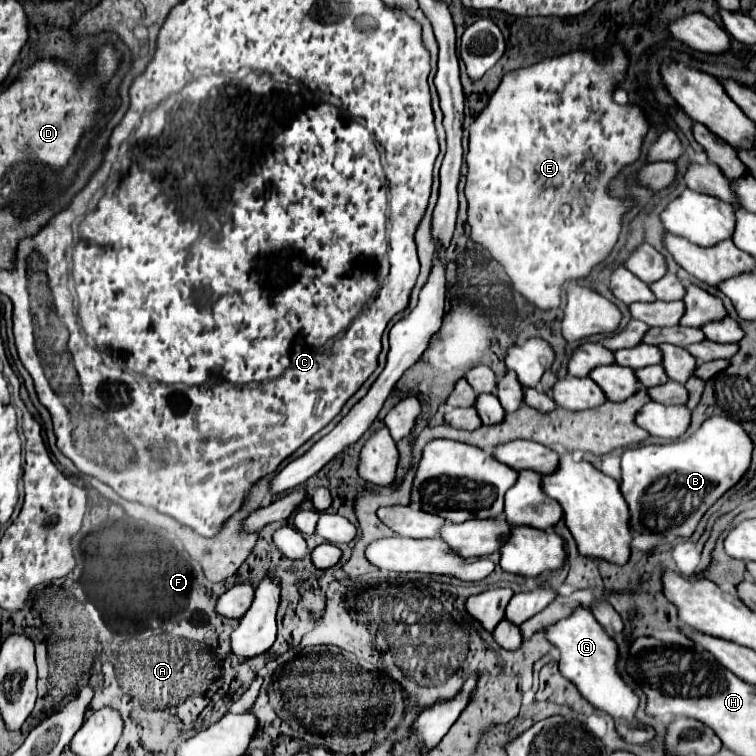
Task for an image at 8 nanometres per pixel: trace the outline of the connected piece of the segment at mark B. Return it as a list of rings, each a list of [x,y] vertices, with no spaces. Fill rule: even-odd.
[[[713,416],[707,418],[699,430],[689,436],[665,444],[639,444],[631,446],[621,456],[621,494],[629,504],[629,528],[637,534],[673,534],[673,536],[691,536],[701,520],[701,516],[717,502],[717,498],[735,486],[751,464],[753,442],[745,430],[731,418]]]

